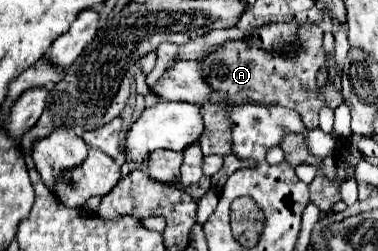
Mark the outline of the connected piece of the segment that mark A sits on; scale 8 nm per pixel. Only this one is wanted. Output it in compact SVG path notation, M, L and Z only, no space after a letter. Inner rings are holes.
M302 23L298 27L298 45L302 47L296 55L288 55L286 51L266 51L254 43L230 41L226 39L222 45L214 45L198 63L202 65L202 75L212 89L210 101L202 107L202 117L206 123L206 135L202 135L202 153L212 155L230 155L232 139L230 139L230 123L226 117L226 105L248 103L278 103L290 109L296 109L306 125L306 129L318 127L318 111L322 107L336 109L344 103L340 91L336 91L332 79L324 85L316 83L318 71L326 65L326 53L322 49L324 31L314 23Z

